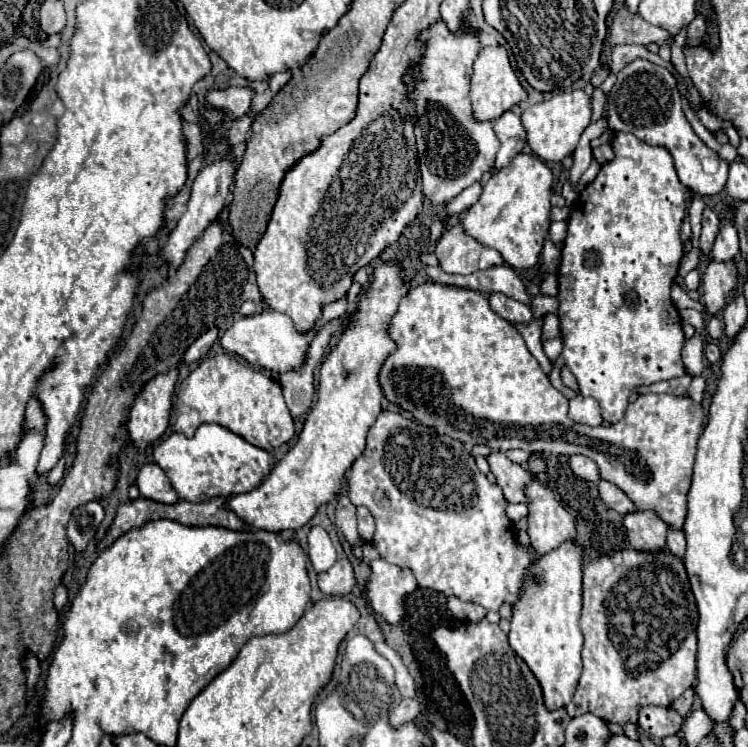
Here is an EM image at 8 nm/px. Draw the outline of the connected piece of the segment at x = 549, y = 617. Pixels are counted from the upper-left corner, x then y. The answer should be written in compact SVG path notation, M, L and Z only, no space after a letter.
M563 543L559 549L541 555L533 563L533 573L541 575L543 585L525 585L519 603L513 607L509 645L523 657L537 677L549 711L563 709L573 699L573 689L581 677L583 635L579 629L581 615L581 549L577 543Z

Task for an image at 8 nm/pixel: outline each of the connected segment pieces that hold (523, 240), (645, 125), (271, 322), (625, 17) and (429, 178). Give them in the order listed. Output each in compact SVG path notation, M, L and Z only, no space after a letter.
M517 155L511 165L503 167L483 187L479 201L467 209L463 217L465 231L481 245L497 249L507 265L513 269L529 269L541 261L543 241L551 227L551 193L553 173L535 155Z
M633 59L617 73L617 81L607 95L609 127L613 131L633 133L647 145L665 147L671 153L677 175L685 187L699 195L715 195L725 187L729 163L695 135L683 113L681 95L675 87L677 81L669 69L659 67L647 59Z
M339 299L331 305L325 305L323 315L317 319L317 323L301 333L295 329L293 319L285 313L277 313L277 311L263 311L263 313L255 313L253 317L239 317L223 335L221 335L221 347L229 353L235 353L239 357L243 357L245 361L249 361L253 367L263 367L269 371L297 371L303 367L307 351L309 351L309 343L313 341L313 337L317 335L317 331L329 323L331 319L339 319L341 315L347 313L347 301Z
M621 7L621 11L613 17L609 31L611 31L611 45L657 43L661 47L661 45L673 45L675 43L675 37L669 31L665 31L657 25L649 25L645 19L631 15L625 7Z
M439 21L429 27L419 39L425 41L425 57L419 63L423 79L415 81L413 75L407 75L403 77L403 81L405 85L409 85L417 103L415 135L423 179L423 195L431 201L431 205L445 207L465 187L473 185L475 181L481 181L483 173L493 167L499 141L493 133L491 123L475 121L471 115L471 65L481 49L475 29L469 27L469 31L459 37L453 35L443 21Z

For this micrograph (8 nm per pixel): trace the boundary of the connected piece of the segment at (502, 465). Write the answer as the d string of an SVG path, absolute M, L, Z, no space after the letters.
M495 451L487 457L491 473L497 477L497 485L503 489L503 495L509 503L527 503L525 487L533 481L531 473L521 465L509 461L505 453Z

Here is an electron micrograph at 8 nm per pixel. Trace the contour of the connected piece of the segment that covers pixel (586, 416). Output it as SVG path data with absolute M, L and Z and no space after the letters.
M577 395L569 401L569 417L577 423L591 425L591 427L603 423L599 403L593 397L585 397L585 395Z

